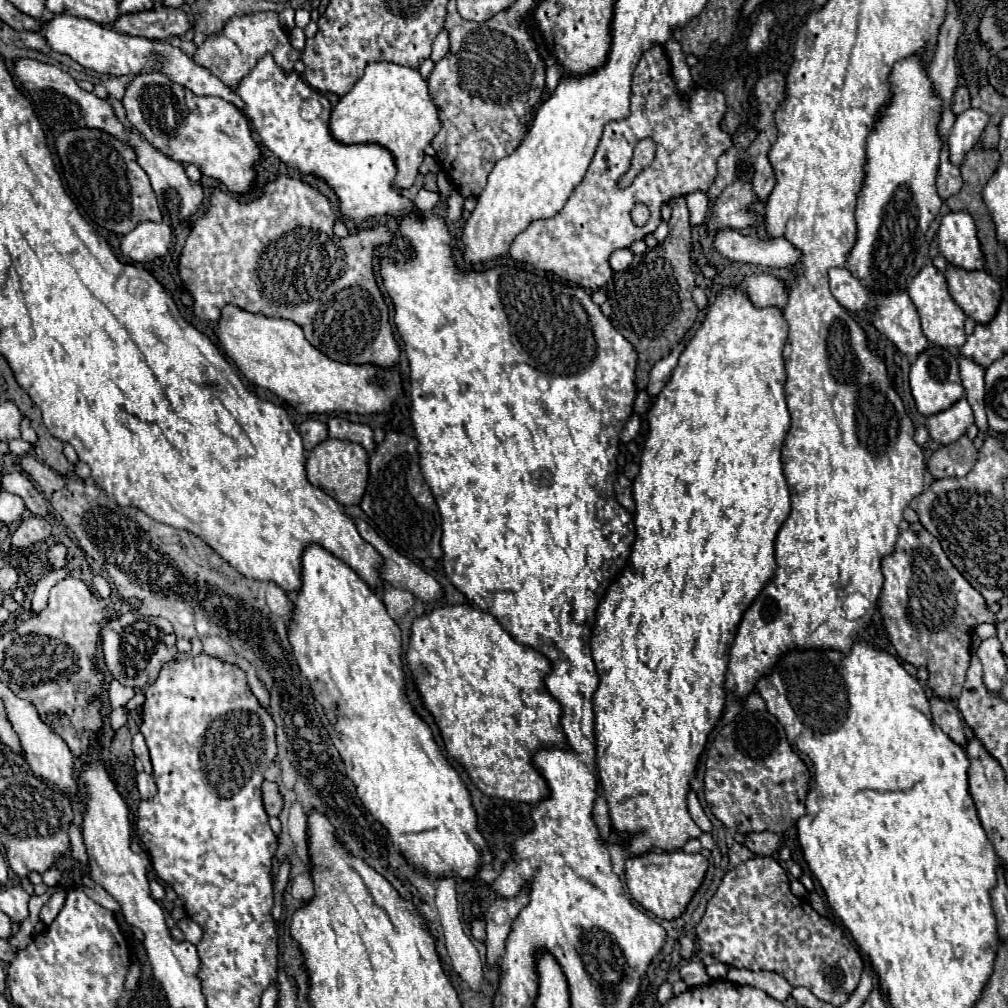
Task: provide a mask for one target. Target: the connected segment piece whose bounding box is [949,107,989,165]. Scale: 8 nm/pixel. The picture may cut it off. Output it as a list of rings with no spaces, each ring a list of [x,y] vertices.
[[[967,109],[957,115],[955,125],[949,133],[949,155],[955,165],[961,165],[963,155],[979,141],[985,125],[989,123],[989,115],[981,109]]]

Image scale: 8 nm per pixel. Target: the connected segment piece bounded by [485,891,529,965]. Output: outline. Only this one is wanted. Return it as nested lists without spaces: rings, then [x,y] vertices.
[[[527,891],[513,899],[497,899],[487,911],[485,911],[485,923],[487,923],[487,963],[495,965],[499,957],[505,955],[505,939],[511,931],[511,925],[519,911],[527,905],[529,897]]]

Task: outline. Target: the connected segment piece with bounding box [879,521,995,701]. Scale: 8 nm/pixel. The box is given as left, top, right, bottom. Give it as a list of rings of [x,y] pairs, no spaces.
[[[919,521],[899,535],[895,551],[883,557],[881,569],[885,583],[879,595],[879,611],[897,655],[915,667],[925,665],[933,693],[941,699],[957,701],[969,669],[969,633],[979,623],[995,623],[995,615],[947,559],[939,539]]]

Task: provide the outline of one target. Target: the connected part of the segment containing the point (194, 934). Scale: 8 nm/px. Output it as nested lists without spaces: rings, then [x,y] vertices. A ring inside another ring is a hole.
[[[189,917],[178,920],[178,928],[184,933],[185,939],[197,945],[203,936],[203,930],[199,925],[193,922]]]

